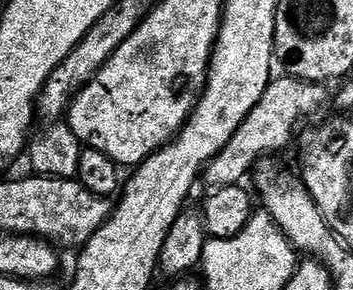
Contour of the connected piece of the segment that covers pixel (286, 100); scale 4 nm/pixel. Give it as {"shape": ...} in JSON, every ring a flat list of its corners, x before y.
{"shape":[[289,75,281,76,275,76,271,80,264,95,260,95,260,103,256,103,256,107,252,107,252,111,244,119,244,123,240,123,236,135,232,135,232,139,228,139,228,147,224,147,224,151,220,151,220,155,216,155,206,164,204,181,207,181,210,187,245,182,246,172,250,168,251,172,265,158,262,157,265,153,278,153,281,149,292,145,300,129,298,121,312,116,322,104,327,104,328,93,326,95,327,86,325,84,316,81,301,81]]}

